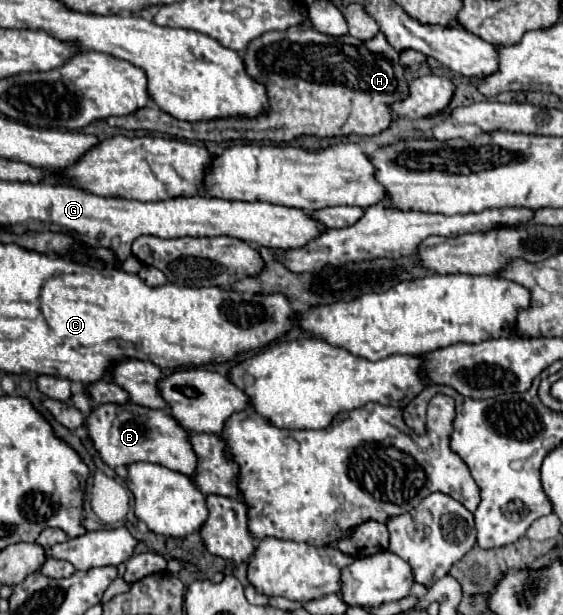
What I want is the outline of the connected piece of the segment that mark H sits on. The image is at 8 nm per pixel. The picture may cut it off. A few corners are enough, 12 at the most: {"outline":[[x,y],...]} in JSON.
{"outline":[[309,24],[239,52],[267,112],[207,122],[107,118],[175,138],[373,136],[409,96],[383,34]]}

